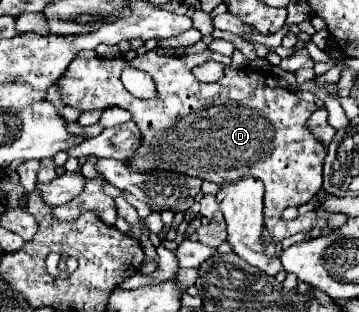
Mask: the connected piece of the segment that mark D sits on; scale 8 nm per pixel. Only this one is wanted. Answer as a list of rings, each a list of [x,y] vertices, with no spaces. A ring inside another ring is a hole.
[[[146,51],[144,55],[136,55],[134,59],[124,57],[92,57],[82,59],[76,57],[72,65],[64,71],[64,77],[56,81],[60,91],[60,101],[68,107],[80,111],[108,109],[108,107],[124,107],[132,113],[134,123],[142,133],[140,149],[136,149],[136,157],[132,161],[124,161],[132,171],[176,171],[190,177],[198,177],[202,181],[214,181],[218,185],[228,185],[228,181],[240,181],[240,177],[256,177],[264,183],[264,215],[280,217],[286,207],[300,207],[308,203],[322,189],[322,161],[326,157],[326,147],[318,141],[310,129],[308,119],[316,111],[316,105],[310,101],[302,101],[296,93],[286,91],[278,85],[278,79],[268,71],[254,71],[250,67],[234,69],[230,65],[230,57],[220,53],[204,51],[196,55],[158,55],[156,51]],[[206,61],[218,61],[224,65],[224,77],[214,83],[196,81],[192,69]],[[124,67],[136,67],[146,71],[156,83],[154,99],[138,99],[130,95],[122,81],[120,73]]]

